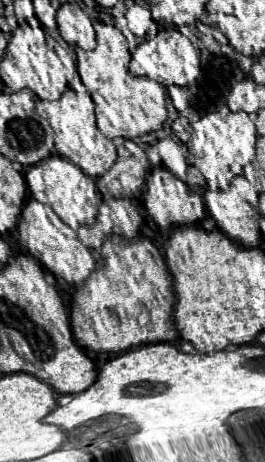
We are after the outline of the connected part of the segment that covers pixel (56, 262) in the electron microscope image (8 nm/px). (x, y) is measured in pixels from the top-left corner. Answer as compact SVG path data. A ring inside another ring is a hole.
M31 199L22 209L17 230L19 239L26 243L28 253L31 253L55 277L61 277L69 285L75 287L83 285L91 275L91 271L95 269L97 261L95 250L85 247L79 241L77 233L69 225L65 225L49 205Z

